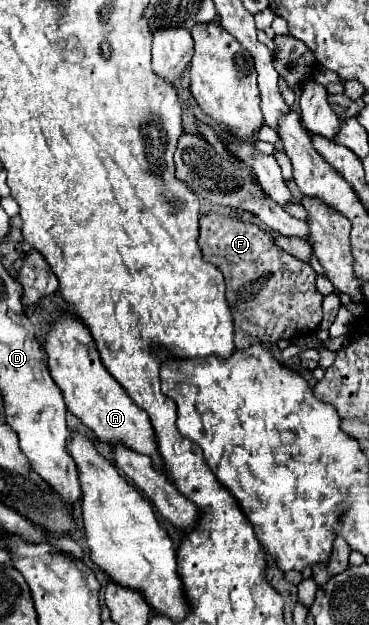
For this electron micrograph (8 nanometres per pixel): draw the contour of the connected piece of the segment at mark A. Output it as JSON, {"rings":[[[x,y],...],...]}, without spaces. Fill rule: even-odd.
{"rings":[[[71,314],[61,316],[55,322],[53,330],[47,334],[45,352],[47,352],[49,372],[55,384],[59,386],[59,390],[63,392],[67,410],[75,414],[93,432],[93,436],[99,442],[105,442],[109,446],[125,444],[127,448],[133,448],[139,454],[147,454],[151,456],[157,472],[167,474],[149,416],[145,414],[145,410],[137,408],[137,404],[133,404],[133,400],[127,396],[121,384],[117,384],[117,380],[109,376],[109,372],[99,360],[99,352],[95,348],[89,330],[85,330],[85,324],[81,324],[81,320],[73,318]]]}

